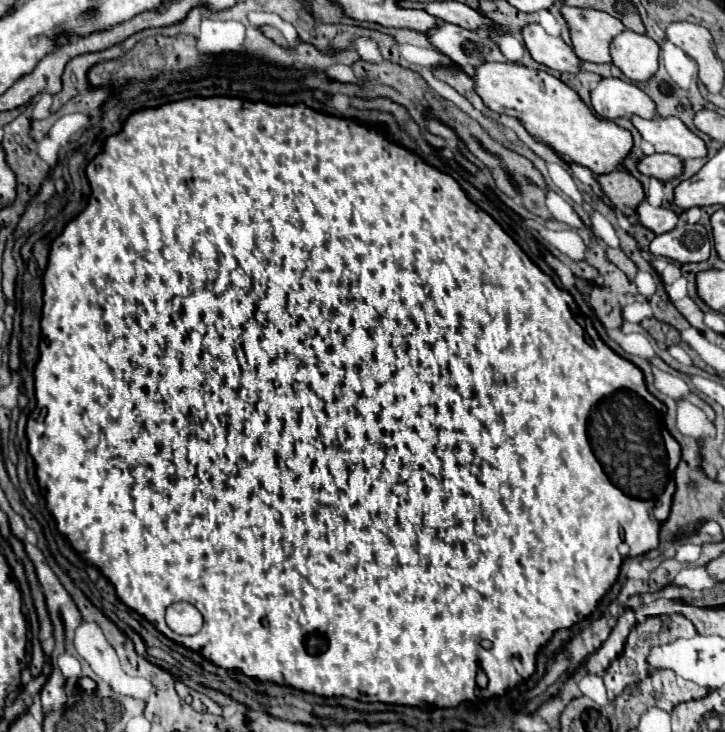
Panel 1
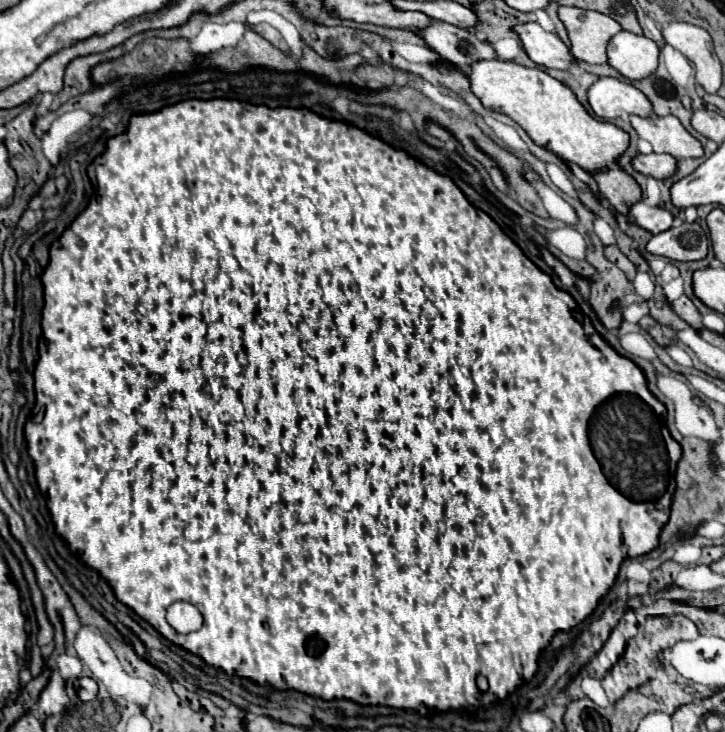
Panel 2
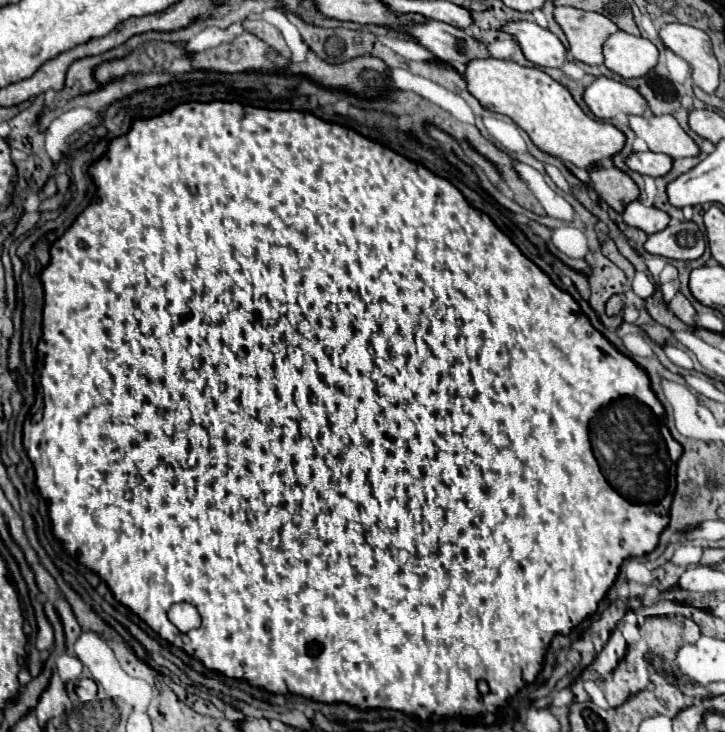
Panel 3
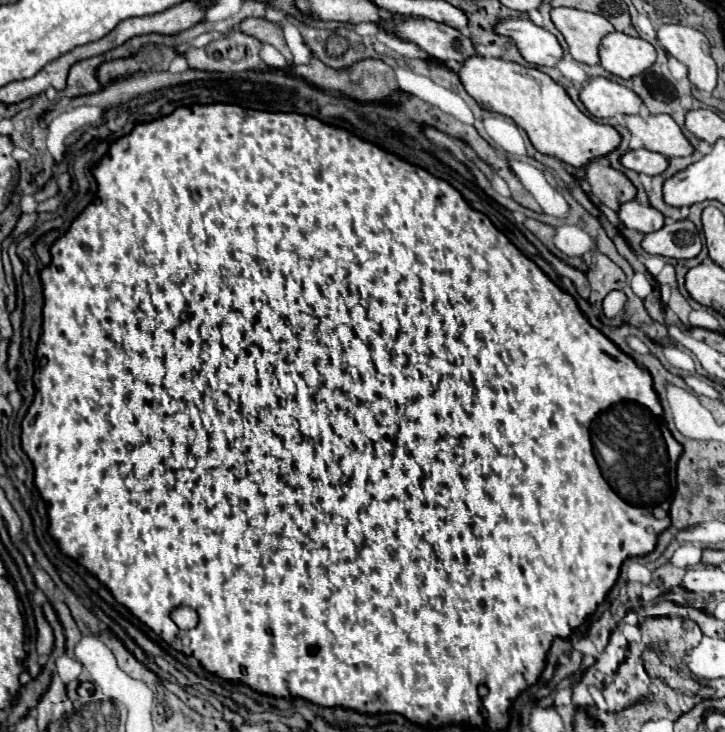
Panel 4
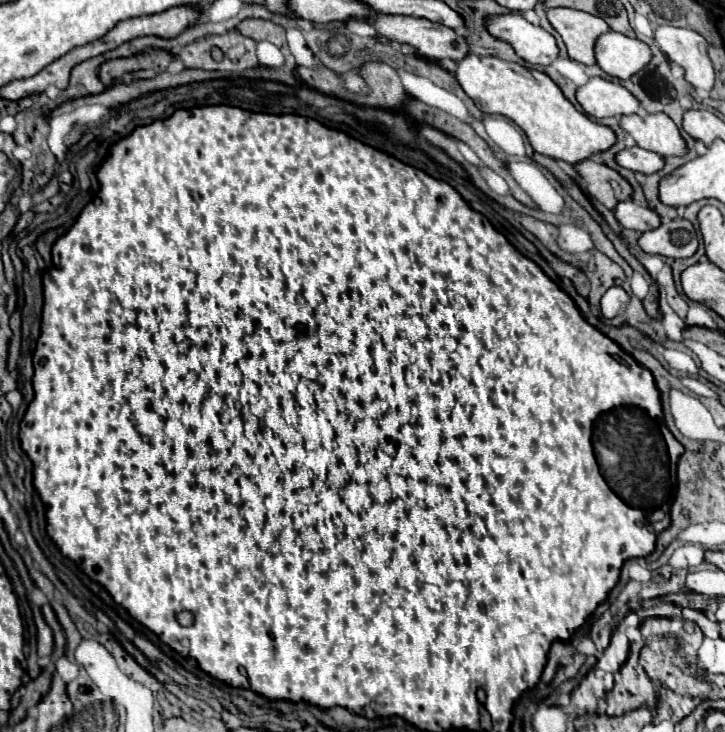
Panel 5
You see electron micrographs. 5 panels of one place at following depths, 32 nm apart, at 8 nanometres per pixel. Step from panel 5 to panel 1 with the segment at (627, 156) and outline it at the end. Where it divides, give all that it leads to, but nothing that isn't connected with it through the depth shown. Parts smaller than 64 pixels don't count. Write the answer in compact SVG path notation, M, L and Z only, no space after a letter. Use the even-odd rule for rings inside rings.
M652 154L638 160L638 170L658 180L672 180L682 172L682 162L672 154Z

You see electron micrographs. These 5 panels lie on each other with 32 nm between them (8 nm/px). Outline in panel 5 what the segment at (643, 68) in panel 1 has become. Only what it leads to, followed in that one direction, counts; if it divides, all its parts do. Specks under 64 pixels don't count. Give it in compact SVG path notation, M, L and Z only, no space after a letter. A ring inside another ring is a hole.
M604 32L596 38L594 56L596 64L608 76L626 80L648 64L650 48L636 38L628 38L618 32Z

